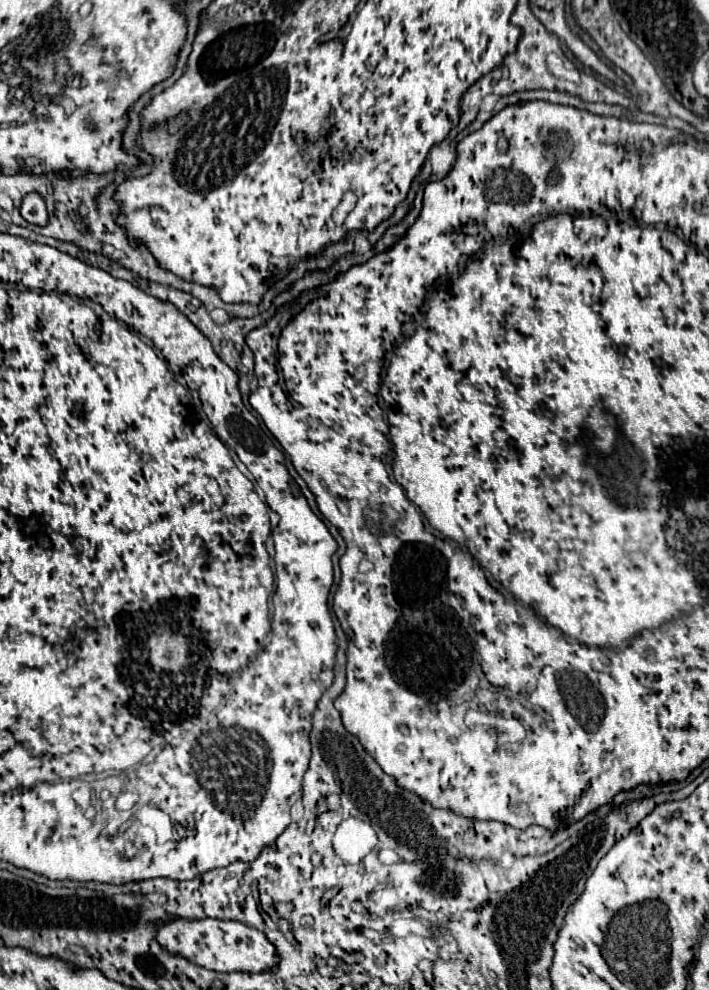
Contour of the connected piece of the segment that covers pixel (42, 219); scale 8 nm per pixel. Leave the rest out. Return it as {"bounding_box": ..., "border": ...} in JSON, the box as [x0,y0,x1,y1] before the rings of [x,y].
{"bounding_box":[20,193,48,225],"border":[[[28,193],[22,199],[20,215],[32,225],[46,225],[48,213],[46,213],[46,207],[42,205],[42,195],[40,193]]]}

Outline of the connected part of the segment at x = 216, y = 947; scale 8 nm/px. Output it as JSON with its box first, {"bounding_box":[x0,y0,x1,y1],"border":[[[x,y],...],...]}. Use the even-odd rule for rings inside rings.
{"bounding_box":[156,917,280,973],"border":[[[208,917],[200,921],[174,919],[174,921],[164,923],[158,929],[156,939],[166,951],[174,955],[182,955],[212,971],[262,973],[262,971],[276,969],[276,965],[280,963],[276,955],[276,947],[268,941],[268,937],[264,937],[264,933],[260,933],[258,929],[238,923],[238,921],[220,921],[220,919],[208,919]]]}

